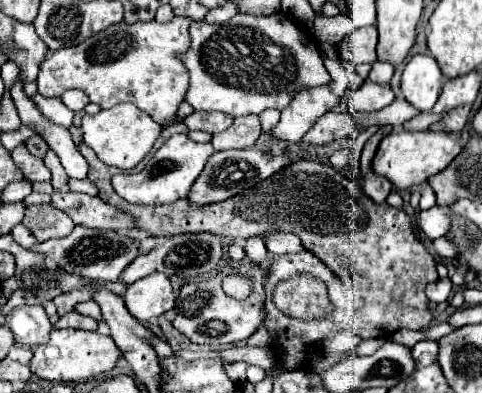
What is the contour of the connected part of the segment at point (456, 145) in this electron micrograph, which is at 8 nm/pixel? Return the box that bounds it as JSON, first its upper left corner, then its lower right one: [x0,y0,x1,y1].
[371,132,461,190]

